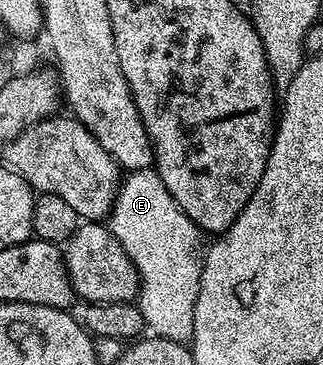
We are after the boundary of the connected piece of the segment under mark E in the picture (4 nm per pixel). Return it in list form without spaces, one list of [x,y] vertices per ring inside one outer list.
[[[153,169],[131,171],[122,178],[121,187],[113,202],[113,210],[107,216],[107,226],[123,245],[127,257],[131,257],[137,276],[141,278],[141,290],[135,302],[143,313],[146,328],[156,338],[188,344],[195,329],[195,301],[199,297],[201,280],[201,228],[195,225],[195,221],[191,221],[191,217],[187,217],[187,213],[183,213],[183,209],[179,209],[179,205],[175,205],[175,197],[167,193],[167,185],[163,185],[163,181]]]

